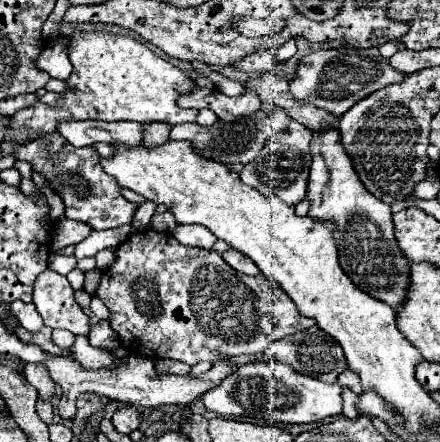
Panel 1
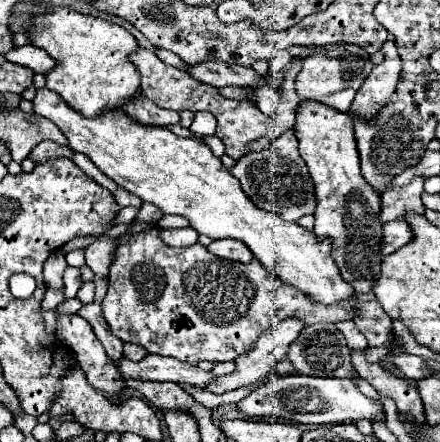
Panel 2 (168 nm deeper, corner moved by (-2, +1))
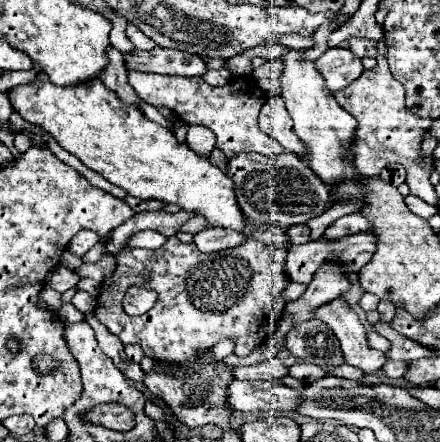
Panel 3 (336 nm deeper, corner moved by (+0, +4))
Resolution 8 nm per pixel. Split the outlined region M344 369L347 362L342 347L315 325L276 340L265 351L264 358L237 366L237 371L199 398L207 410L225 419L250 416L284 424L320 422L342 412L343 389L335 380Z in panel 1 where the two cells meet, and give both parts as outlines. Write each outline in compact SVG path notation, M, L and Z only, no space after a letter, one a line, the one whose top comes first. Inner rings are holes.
M318 325L276 340L265 351L264 358L291 366L296 372L324 383L335 383L338 375L344 372L344 369L347 369L347 362L342 347L340 347L337 340L323 332Z
M260 358L237 366L227 378L210 388L199 398L205 408L225 419L230 416L250 416L257 419L283 422L284 424L307 424L320 422L342 412L342 387L336 383L324 383L304 376L281 362Z

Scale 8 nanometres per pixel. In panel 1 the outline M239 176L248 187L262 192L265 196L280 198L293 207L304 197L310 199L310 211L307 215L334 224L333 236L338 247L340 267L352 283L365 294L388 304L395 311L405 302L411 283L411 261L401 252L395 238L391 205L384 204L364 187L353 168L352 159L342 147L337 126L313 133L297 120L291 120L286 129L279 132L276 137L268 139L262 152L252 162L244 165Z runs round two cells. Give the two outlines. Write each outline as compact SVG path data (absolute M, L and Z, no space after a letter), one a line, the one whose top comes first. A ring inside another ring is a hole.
M291 120L286 129L279 132L276 137L268 139L256 159L244 165L244 169L239 173L240 179L248 187L262 192L265 196L280 198L290 206L297 206L304 197L307 197L313 136L314 133L300 122Z
M337 126L314 133L311 142L312 164L308 177L308 216L334 224L340 267L359 290L397 311L405 302L410 287L409 258L401 252L394 235L391 205L384 204L364 187L344 151Z

